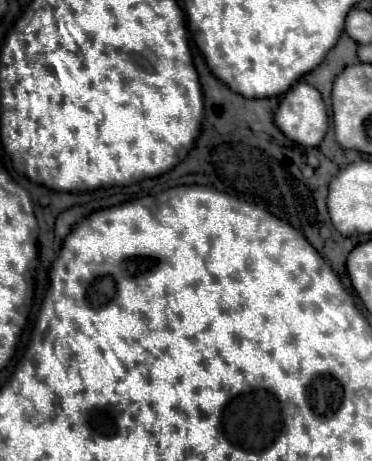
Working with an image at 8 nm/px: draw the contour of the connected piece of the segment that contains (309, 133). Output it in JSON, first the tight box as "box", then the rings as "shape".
{"box":[274,80,328,148],"shape":[[[304,80],[294,84],[276,108],[274,124],[296,144],[316,148],[328,130],[328,114],[320,92]]]}

